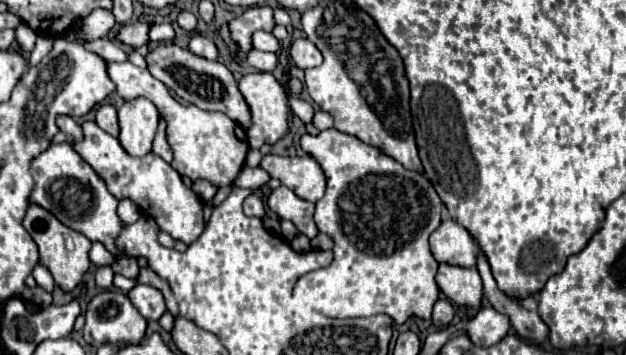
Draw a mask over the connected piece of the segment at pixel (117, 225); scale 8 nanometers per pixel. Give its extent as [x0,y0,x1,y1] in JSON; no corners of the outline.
[31,142,127,256]

